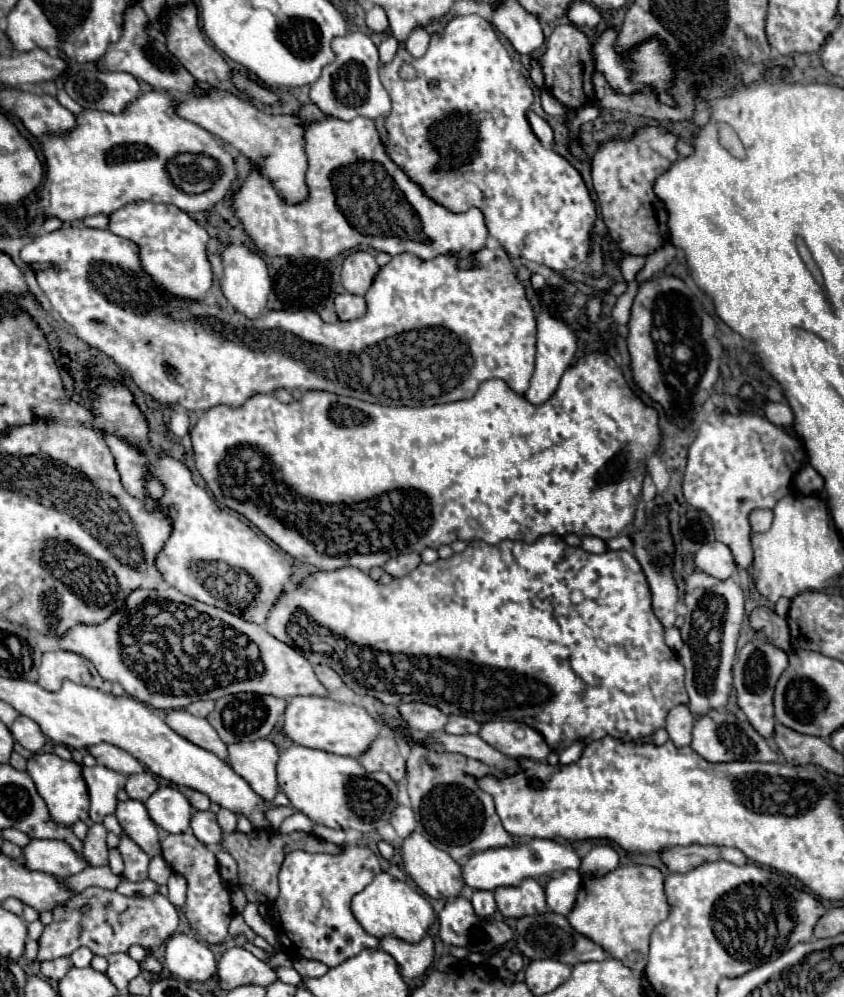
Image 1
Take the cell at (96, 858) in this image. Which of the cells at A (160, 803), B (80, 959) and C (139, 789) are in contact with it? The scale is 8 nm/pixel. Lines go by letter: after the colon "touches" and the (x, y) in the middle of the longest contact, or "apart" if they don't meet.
A: apart
B: apart
C: apart

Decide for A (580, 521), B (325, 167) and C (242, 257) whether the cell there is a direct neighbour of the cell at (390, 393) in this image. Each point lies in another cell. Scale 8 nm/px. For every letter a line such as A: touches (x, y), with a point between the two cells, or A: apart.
A: touches (416, 406)
B: touches (447, 254)
C: touches (244, 314)

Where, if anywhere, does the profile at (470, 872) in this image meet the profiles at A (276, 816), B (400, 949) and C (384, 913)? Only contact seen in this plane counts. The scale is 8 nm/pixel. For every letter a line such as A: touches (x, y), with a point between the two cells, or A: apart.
A: apart
B: apart
C: apart

